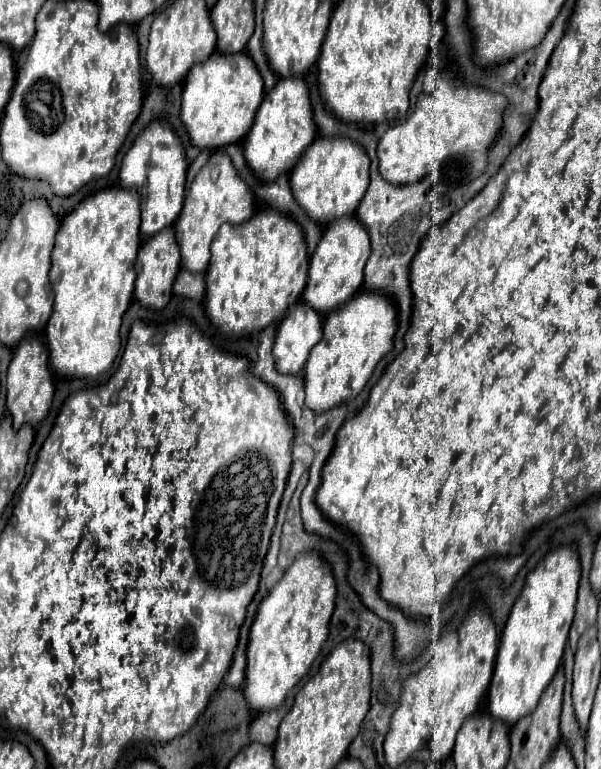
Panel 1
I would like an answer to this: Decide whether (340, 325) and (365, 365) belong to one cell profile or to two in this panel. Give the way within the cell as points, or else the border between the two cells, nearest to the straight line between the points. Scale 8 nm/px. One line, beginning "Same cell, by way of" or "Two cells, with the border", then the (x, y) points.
Same cell, by way of (372, 356), (367, 365)

